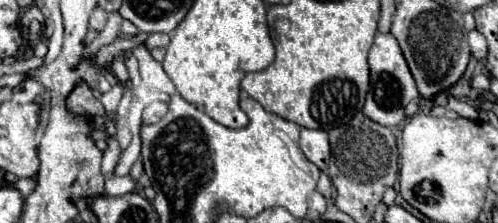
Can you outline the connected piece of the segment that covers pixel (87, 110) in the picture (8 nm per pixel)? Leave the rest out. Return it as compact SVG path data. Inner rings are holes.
M79 82L75 86L75 90L67 98L67 106L69 106L69 110L73 110L77 114L91 114L91 116L105 114L105 108L103 108L99 96L95 96L93 90L85 82Z

